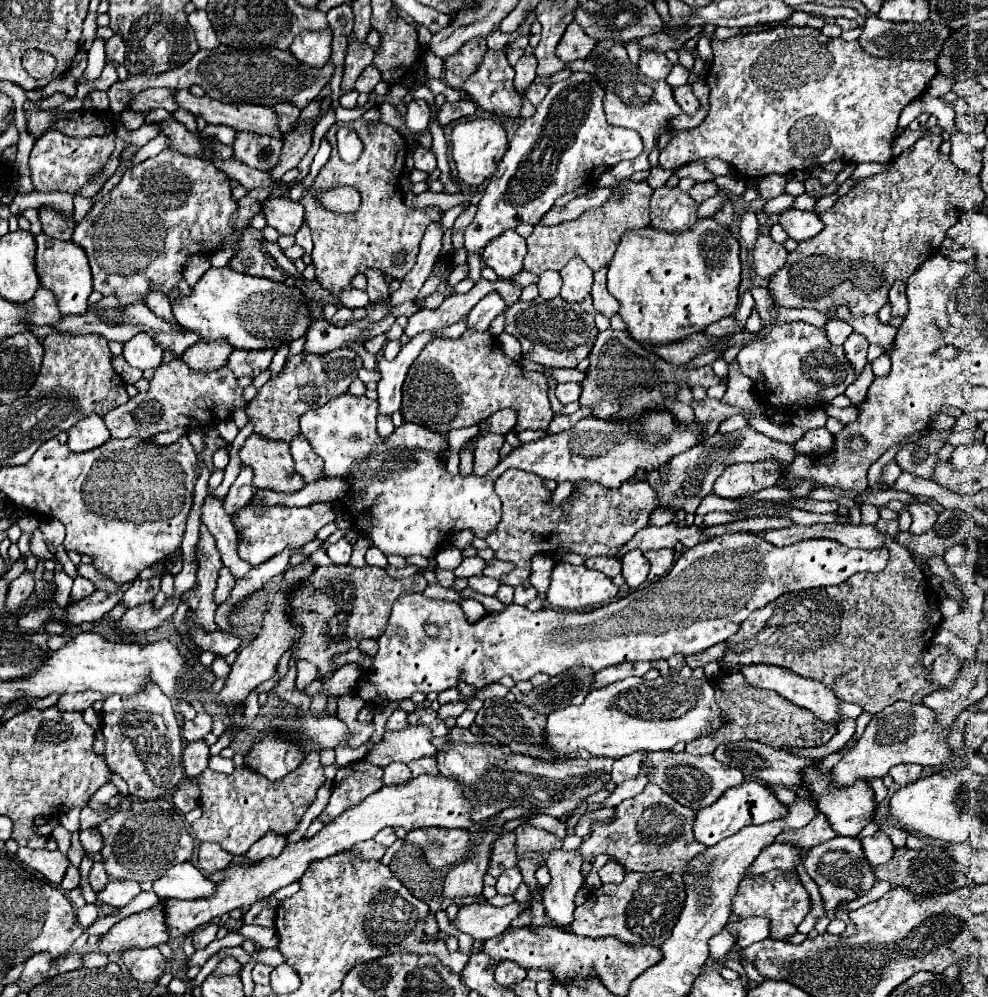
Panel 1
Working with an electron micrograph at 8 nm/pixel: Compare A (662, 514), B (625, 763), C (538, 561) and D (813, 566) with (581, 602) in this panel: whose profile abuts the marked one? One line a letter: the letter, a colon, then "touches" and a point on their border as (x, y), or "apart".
A: apart
B: apart
C: touches (551, 579)
D: touches (578, 610)

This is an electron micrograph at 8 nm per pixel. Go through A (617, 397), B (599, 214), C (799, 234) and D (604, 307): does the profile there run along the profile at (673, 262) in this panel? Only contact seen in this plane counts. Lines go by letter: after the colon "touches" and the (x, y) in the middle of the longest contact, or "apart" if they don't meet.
A: touches (633, 338)
B: touches (621, 238)
C: apart
D: touches (609, 291)

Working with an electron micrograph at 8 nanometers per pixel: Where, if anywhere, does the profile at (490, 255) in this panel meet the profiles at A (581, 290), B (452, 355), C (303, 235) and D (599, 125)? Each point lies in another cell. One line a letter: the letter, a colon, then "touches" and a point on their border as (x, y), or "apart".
A: apart
B: apart
C: apart
D: touches (496, 237)

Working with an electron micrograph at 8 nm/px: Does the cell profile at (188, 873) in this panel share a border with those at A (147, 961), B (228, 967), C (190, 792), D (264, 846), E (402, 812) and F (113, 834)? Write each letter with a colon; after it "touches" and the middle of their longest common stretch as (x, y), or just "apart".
A: apart
B: apart
C: apart
D: apart
E: touches (190, 899)
F: touches (172, 867)

